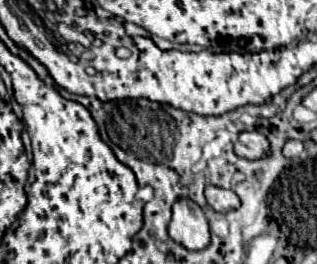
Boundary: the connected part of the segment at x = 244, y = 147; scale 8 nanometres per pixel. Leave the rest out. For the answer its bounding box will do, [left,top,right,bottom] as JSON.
[235,132,271,160]

